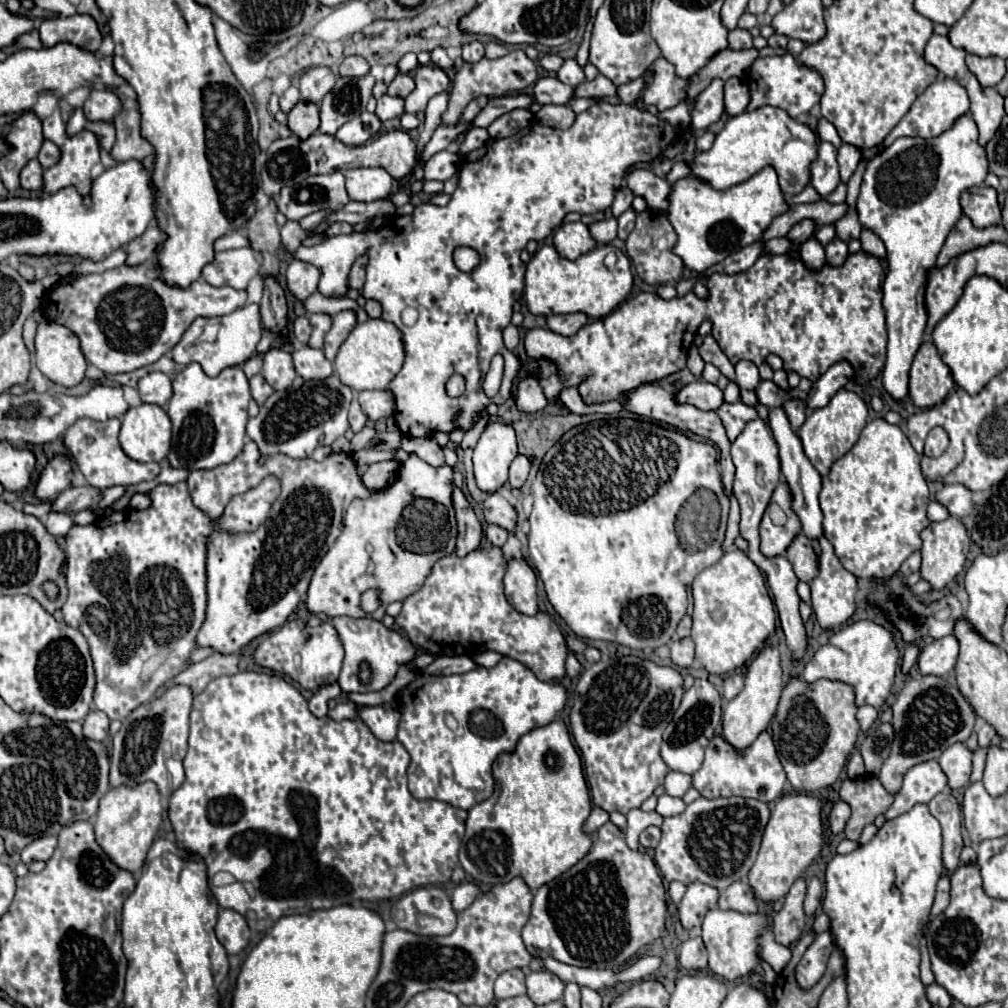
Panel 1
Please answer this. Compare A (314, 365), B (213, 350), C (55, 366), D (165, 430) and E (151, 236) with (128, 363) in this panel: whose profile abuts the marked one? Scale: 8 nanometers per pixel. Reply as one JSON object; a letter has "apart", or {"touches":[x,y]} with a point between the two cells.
{"A":"apart","B":{"touches":[194,321]},"C":{"touches":[75,336]},"D":"apart","E":{"touches":[135,265]}}

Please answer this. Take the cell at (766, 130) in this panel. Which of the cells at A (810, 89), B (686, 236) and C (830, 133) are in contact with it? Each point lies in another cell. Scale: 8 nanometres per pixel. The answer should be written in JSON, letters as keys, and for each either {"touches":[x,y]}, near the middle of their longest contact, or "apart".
{"A":{"touches":[775,106]},"B":{"touches":[744,180]},"C":{"touches":[815,134]}}

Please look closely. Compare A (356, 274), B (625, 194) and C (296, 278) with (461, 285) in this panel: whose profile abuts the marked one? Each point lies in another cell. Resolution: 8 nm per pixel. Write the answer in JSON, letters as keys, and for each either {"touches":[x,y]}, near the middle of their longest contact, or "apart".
{"A":{"touches":[366,270]},"B":{"touches":[614,195]},"C":{"touches":[313,266]}}

